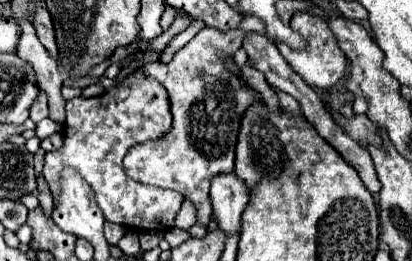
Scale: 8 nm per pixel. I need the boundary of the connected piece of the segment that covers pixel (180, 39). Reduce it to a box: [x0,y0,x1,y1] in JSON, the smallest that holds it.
[161,22,205,62]

